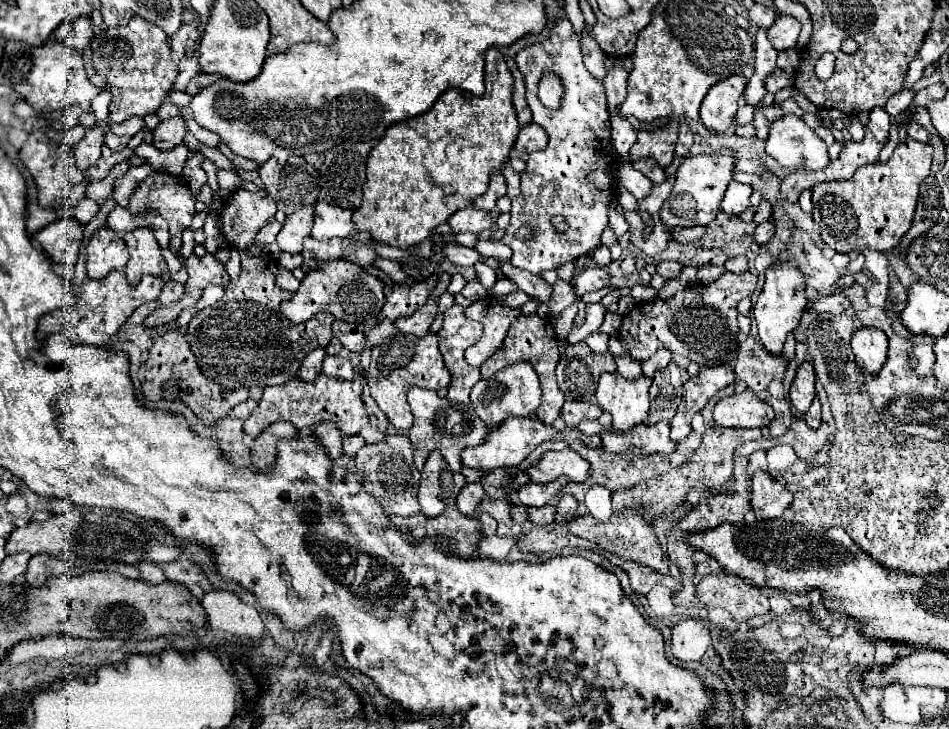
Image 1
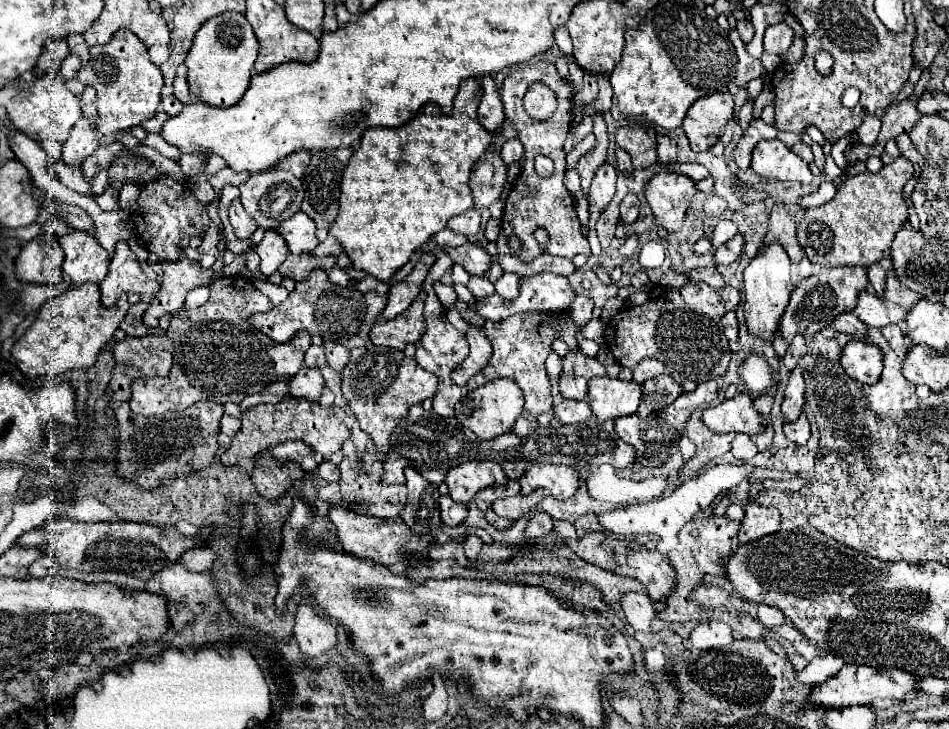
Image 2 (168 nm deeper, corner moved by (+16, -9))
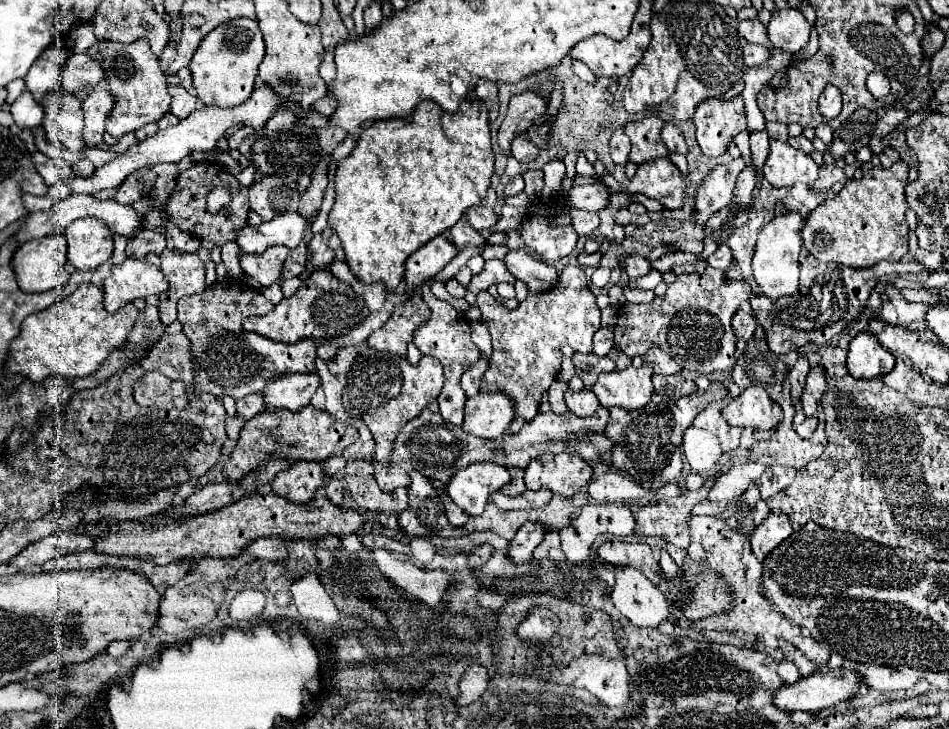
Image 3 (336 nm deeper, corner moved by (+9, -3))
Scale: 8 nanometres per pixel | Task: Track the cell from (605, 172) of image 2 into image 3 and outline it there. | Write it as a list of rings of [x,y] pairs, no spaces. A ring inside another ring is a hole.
[[[605,184],[597,186],[573,186],[571,188],[571,204],[589,212],[601,212],[609,206],[611,192]]]

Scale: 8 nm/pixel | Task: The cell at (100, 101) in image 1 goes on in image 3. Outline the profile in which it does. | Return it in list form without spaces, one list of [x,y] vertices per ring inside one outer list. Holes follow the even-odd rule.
[[[71,54],[63,66],[63,88],[69,92],[79,92],[87,86],[95,88],[105,78],[99,62],[91,60],[89,54]]]

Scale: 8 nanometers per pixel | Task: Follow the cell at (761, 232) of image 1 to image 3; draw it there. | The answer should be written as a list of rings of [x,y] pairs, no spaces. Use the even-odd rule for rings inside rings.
[[[719,244],[719,248],[711,254],[711,264],[713,268],[719,268],[719,270],[727,270],[729,266],[733,264],[733,252],[727,244]]]

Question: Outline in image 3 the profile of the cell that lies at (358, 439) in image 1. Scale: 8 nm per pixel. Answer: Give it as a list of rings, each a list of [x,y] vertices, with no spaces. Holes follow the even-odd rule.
[[[331,476],[329,484],[325,486],[325,492],[327,492],[327,498],[331,498],[331,502],[341,506],[341,502],[343,502],[343,498],[341,498],[343,496],[343,482],[339,478]]]

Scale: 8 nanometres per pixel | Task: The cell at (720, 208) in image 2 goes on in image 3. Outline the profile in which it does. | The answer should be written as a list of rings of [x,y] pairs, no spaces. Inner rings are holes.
[[[743,158],[733,160],[727,166],[717,166],[697,190],[697,224],[705,224],[709,216],[731,202],[731,192],[735,188],[735,178],[743,170]]]

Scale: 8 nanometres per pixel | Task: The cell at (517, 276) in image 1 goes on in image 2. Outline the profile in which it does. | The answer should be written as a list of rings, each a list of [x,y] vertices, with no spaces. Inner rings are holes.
[[[472,242],[458,246],[458,248],[444,246],[444,252],[452,258],[454,264],[464,266],[464,270],[474,276],[484,276],[484,272],[488,270],[488,256],[490,254]]]

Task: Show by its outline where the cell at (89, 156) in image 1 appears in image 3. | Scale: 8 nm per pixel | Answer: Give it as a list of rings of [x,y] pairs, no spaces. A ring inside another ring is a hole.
[[[95,88],[85,100],[83,100],[83,114],[85,114],[85,130],[83,130],[83,142],[85,146],[93,148],[103,142],[105,134],[105,118],[113,108],[113,96],[107,88]]]

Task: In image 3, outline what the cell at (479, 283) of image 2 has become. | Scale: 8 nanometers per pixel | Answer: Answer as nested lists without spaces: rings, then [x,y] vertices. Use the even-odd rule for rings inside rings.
[[[567,266],[559,276],[559,286],[543,298],[527,296],[517,310],[499,308],[487,290],[477,294],[477,306],[483,314],[483,324],[493,336],[493,356],[489,370],[483,374],[481,390],[505,390],[515,400],[515,420],[511,432],[537,416],[541,396],[559,374],[561,346],[569,345],[579,353],[591,352],[591,338],[601,328],[601,310],[595,302],[595,294],[589,290],[585,272],[577,266]]]

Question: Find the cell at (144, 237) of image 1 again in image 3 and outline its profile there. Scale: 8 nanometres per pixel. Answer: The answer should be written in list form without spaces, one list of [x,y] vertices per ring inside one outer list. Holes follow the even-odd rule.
[[[127,258],[123,264],[113,266],[109,278],[103,282],[105,310],[115,312],[135,298],[165,292],[169,282],[159,268],[151,266],[145,258]]]

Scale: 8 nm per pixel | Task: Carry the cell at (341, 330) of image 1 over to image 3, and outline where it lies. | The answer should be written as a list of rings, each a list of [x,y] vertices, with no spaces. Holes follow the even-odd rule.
[[[339,348],[337,354],[335,354],[335,358],[327,362],[329,364],[329,370],[333,374],[347,374],[351,370],[351,364],[355,360],[355,354],[357,354],[355,348]]]

